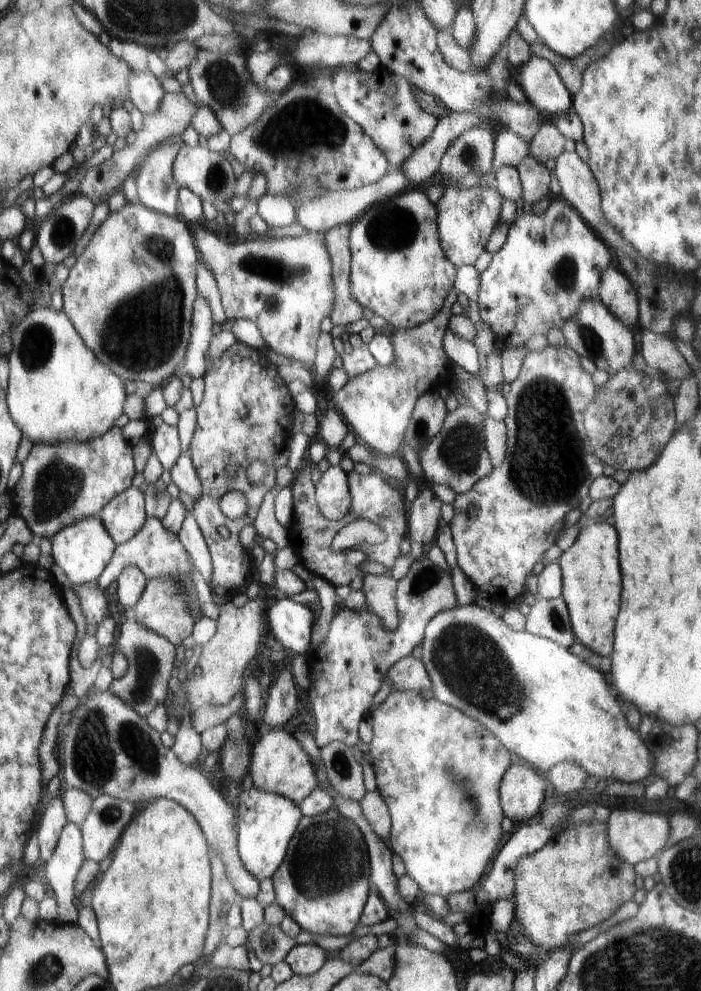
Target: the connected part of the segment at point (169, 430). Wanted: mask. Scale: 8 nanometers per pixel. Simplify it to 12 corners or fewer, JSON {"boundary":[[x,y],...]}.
{"boundary":[[181,425],[156,428],[153,449],[166,470],[183,453]]}

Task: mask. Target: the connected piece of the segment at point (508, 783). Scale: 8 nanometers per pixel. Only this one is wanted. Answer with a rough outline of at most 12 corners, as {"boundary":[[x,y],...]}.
{"boundary":[[513,764],[501,783],[502,810],[512,822],[534,818],[546,780]]}

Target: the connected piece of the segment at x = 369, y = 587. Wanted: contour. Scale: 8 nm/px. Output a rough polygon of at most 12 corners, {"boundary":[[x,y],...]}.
{"boundary":[[387,573],[363,576],[368,610],[395,629],[397,581]]}

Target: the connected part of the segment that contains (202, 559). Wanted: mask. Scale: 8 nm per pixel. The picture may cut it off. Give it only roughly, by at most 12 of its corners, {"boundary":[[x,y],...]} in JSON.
{"boundary":[[194,511],[179,535],[211,584],[213,556]]}

